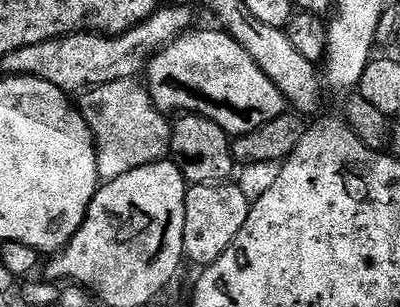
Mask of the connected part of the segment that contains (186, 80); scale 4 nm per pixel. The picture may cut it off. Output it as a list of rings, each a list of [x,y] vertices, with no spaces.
[[[191,30],[183,36],[177,36],[167,48],[157,52],[144,69],[144,84],[152,102],[164,114],[197,114],[216,122],[231,137],[243,136],[268,122],[280,118],[287,111],[288,105],[284,94],[272,82],[256,62],[233,40],[228,33],[221,30],[198,32]]]

